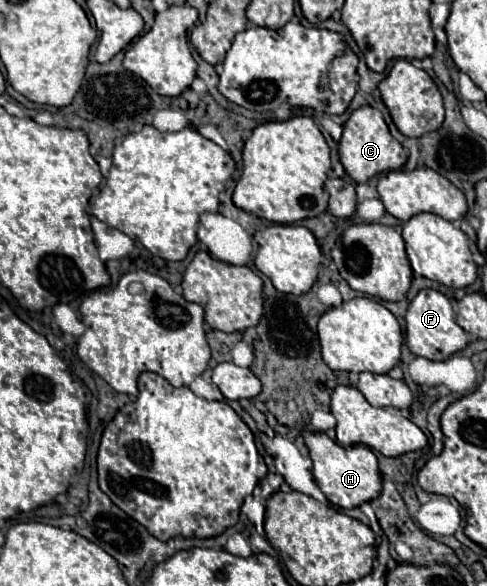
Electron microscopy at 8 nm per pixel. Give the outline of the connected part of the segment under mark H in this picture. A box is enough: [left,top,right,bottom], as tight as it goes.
[302,431,382,509]

